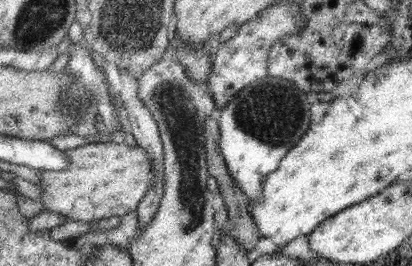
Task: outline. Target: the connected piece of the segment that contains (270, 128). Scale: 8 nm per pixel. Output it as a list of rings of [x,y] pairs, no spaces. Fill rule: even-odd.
[[[271,75],[235,94],[214,121],[221,128],[219,147],[226,160],[227,171],[231,178],[237,180],[238,188],[248,197],[249,203],[262,194],[267,175],[278,170],[282,159],[298,145],[311,123],[305,93],[288,79]]]

